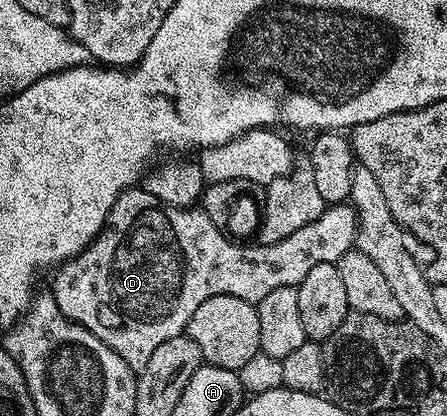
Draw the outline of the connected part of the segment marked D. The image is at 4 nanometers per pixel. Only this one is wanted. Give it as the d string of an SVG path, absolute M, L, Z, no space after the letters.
M139 185L121 192L113 201L113 207L109 209L107 219L104 220L103 227L98 235L78 255L74 255L73 258L67 260L54 272L54 275L56 275L53 294L57 301L57 309L61 309L61 313L65 318L81 324L85 329L89 329L89 333L93 333L101 342L109 345L109 349L116 351L130 367L142 369L145 361L149 361L153 349L157 349L157 345L169 341L169 337L177 337L186 332L187 322L191 320L193 313L197 313L197 305L201 305L201 301L209 301L209 297L217 297L218 295L232 295L233 297L241 297L241 301L249 301L258 305L266 295L273 293L273 289L298 287L299 282L305 277L305 273L309 273L309 269L313 269L313 265L321 265L322 263L338 264L339 258L355 247L357 220L355 208L350 205L328 206L317 221L305 225L305 229L297 229L297 233L293 233L293 237L276 243L254 245L255 247L246 247L248 245L246 242L236 241L234 238L228 237L212 216L209 217L205 212L197 210L194 206L175 207L172 204L163 203L152 193L144 191L142 186Z

